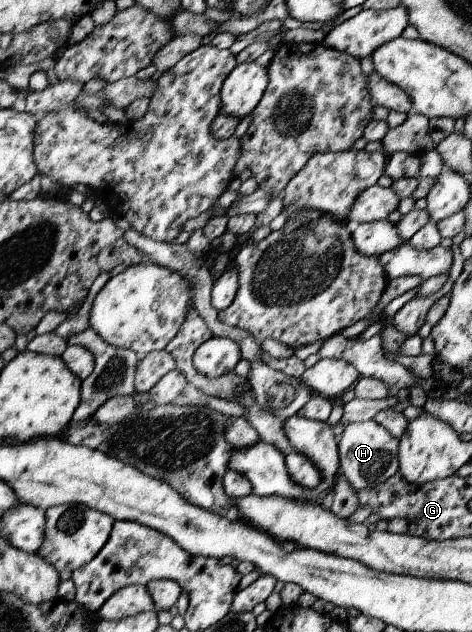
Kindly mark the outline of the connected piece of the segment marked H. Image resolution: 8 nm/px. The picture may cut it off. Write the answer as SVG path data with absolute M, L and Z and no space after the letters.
M373 419L348 424L338 438L340 469L355 492L374 488L399 472L399 440Z

